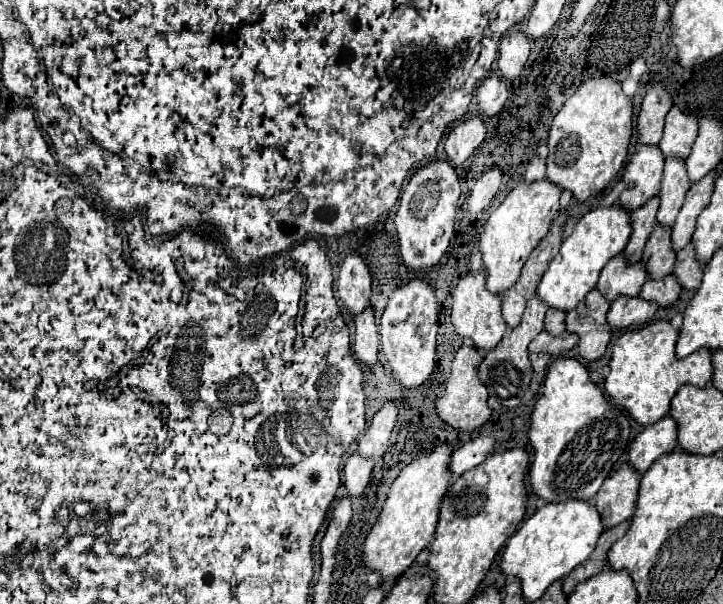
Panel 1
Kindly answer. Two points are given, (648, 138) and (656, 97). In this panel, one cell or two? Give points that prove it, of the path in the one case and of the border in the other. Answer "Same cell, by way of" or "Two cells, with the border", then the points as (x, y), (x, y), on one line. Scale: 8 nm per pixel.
Same cell, by way of (652, 116)

